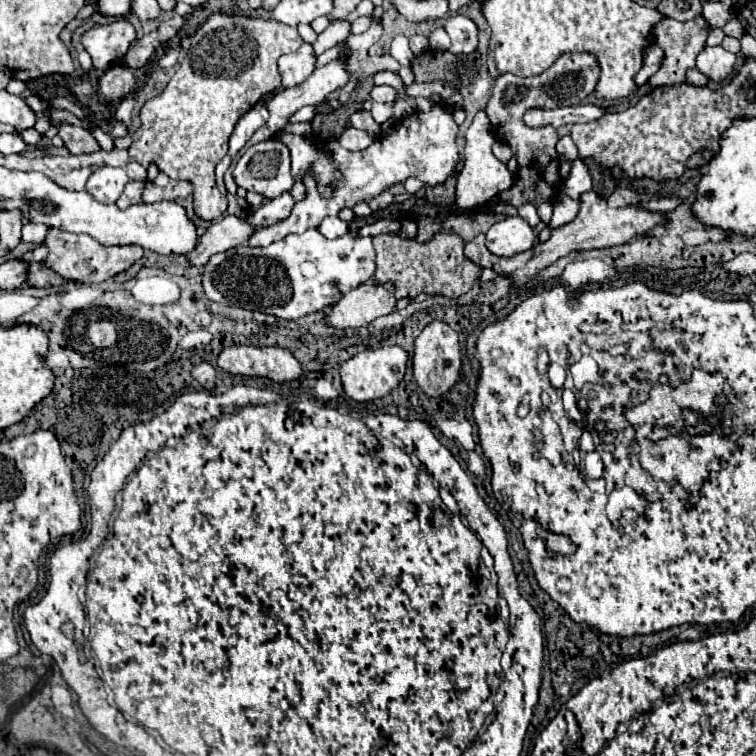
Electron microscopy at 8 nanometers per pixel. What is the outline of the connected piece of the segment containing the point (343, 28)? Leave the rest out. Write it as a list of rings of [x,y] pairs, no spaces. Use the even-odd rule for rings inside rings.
[[[332,21],[332,23],[318,35],[318,39],[314,41],[314,51],[316,51],[316,55],[320,55],[320,53],[324,53],[326,49],[334,47],[336,43],[344,41],[348,35],[350,35],[350,23],[348,23],[348,21]]]

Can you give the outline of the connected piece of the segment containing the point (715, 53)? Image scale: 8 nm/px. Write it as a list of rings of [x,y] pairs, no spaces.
[[[714,45],[714,47],[704,47],[700,51],[700,55],[696,57],[696,67],[698,71],[702,71],[708,79],[714,79],[714,81],[722,81],[734,67],[734,61],[736,61],[736,55],[726,51],[724,47],[720,45]]]

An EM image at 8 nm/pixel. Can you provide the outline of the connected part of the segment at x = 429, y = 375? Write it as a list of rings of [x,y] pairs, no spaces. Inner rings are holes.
[[[432,321],[424,327],[424,331],[416,337],[414,341],[414,359],[412,359],[412,367],[414,367],[414,377],[420,385],[420,389],[430,395],[442,395],[446,393],[458,379],[460,379],[460,347],[458,347],[458,335],[454,329],[450,329],[446,323],[442,321]]]

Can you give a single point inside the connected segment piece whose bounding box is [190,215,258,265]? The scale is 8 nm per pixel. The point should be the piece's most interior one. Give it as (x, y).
(230, 232)

